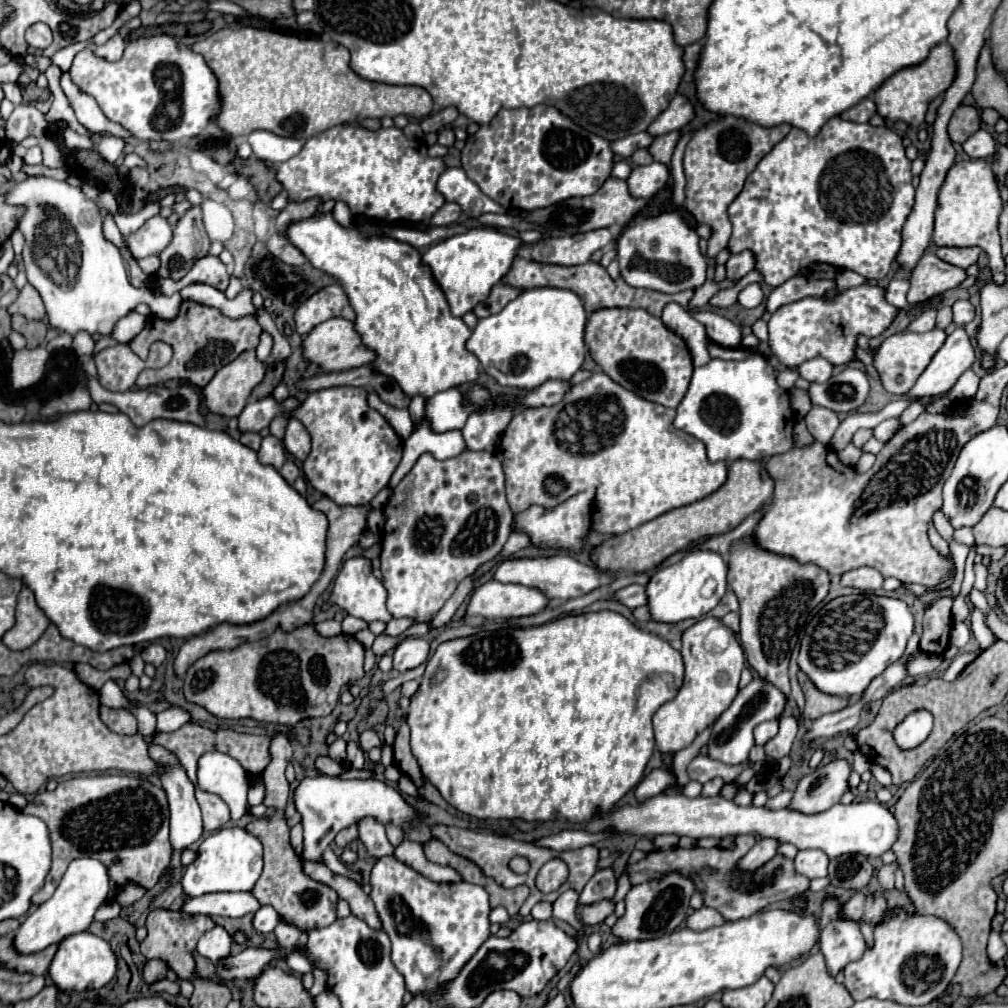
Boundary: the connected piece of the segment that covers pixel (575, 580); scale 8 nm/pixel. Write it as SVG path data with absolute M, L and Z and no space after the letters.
M552 555L552 557L536 557L536 559L506 559L496 567L494 579L500 583L522 583L528 587L538 587L550 599L582 597L600 587L600 571L596 567L576 561L570 555Z

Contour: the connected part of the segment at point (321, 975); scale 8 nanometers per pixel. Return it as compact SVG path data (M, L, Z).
M316 968L313 969L312 973L314 975L314 985L309 990L309 993L312 997L315 997L328 988L327 975L325 971Z

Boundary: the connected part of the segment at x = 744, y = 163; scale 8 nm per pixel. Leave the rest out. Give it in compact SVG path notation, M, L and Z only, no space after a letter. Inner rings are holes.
M722 115L710 121L708 125L704 125L702 129L698 129L688 141L688 147L684 153L684 173L688 181L686 183L686 209L694 215L698 223L706 223L712 227L712 237L708 240L707 257L716 257L728 245L728 239L732 235L732 225L728 219L730 203L742 191L746 177L754 171L758 161L766 153L770 153L770 149L778 141L782 141L788 135L788 131L790 131L790 125L762 127L742 117Z

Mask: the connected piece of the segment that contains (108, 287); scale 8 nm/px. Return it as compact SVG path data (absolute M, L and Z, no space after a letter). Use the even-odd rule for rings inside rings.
M28 177L24 181L14 183L6 191L6 203L24 209L24 213L18 217L16 227L24 235L22 261L26 267L28 283L40 293L46 305L46 313L52 327L62 329L70 335L76 335L76 331L80 329L88 333L110 335L116 321L128 315L136 303L146 303L150 307L150 313L162 319L174 319L174 315L178 315L178 307L182 305L180 293L164 297L154 295L150 289L136 289L134 285L130 285L120 249L102 235L102 211L96 205L96 201L84 195L82 185L70 185L66 181L56 181L50 177Z

